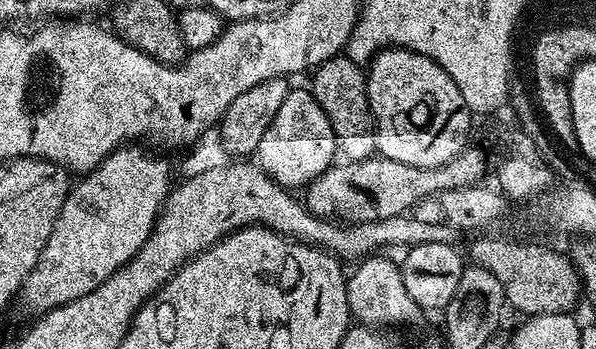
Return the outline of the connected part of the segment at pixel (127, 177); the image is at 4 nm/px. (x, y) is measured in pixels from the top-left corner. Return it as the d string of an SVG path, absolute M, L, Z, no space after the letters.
M125 145L112 151L100 164L92 171L87 172L83 177L71 184L66 201L62 205L62 209L58 213L58 217L54 221L54 229L50 229L50 237L46 241L46 245L42 249L42 253L38 257L38 261L34 265L34 269L30 269L30 273L24 278L24 284L21 285L18 292L18 304L24 311L33 311L33 316L39 317L46 311L52 311L55 307L66 305L70 301L74 301L78 297L86 297L86 293L90 293L94 289L98 289L98 285L102 285L109 279L114 272L122 265L126 264L136 255L138 249L142 249L144 242L150 237L150 233L156 227L156 221L160 217L160 209L168 199L168 193L174 186L174 178L172 179L172 167L160 155L151 155L148 151L143 151L140 145Z

